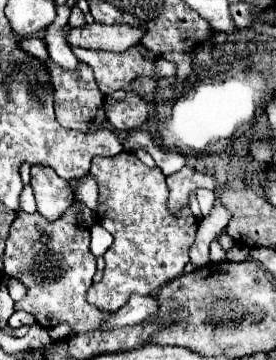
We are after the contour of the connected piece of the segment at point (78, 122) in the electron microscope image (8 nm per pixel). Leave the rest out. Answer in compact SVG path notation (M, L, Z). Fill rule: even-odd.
M51 60L47 62L49 72L51 72L51 82L55 88L55 114L57 114L57 122L65 128L73 128L73 130L83 130L83 132L91 132L103 126L105 122L105 110L103 110L103 94L99 92L95 78L93 78L93 70L87 64L79 64L77 74L67 74L63 72L57 64L53 64Z

